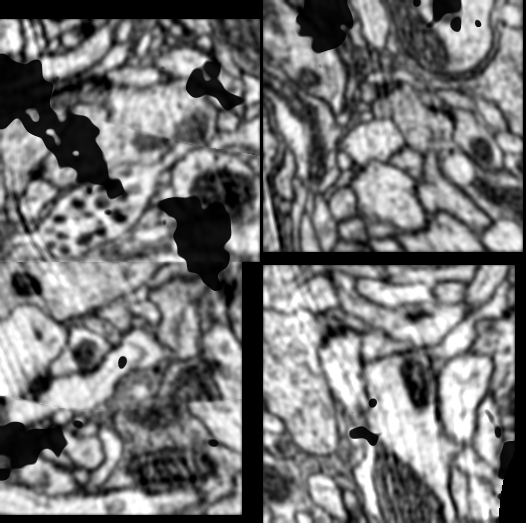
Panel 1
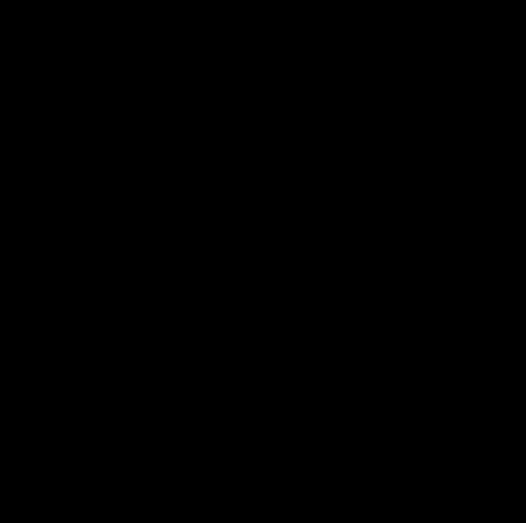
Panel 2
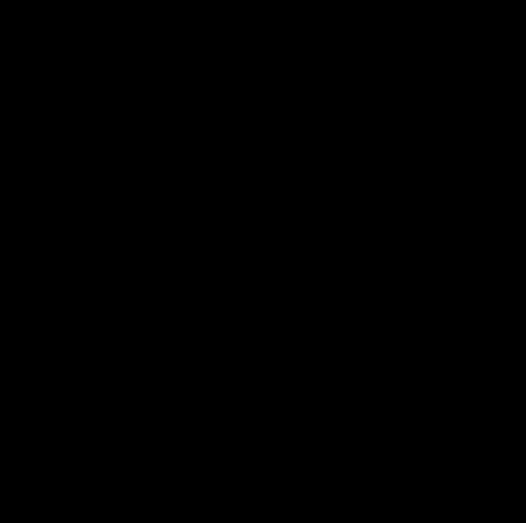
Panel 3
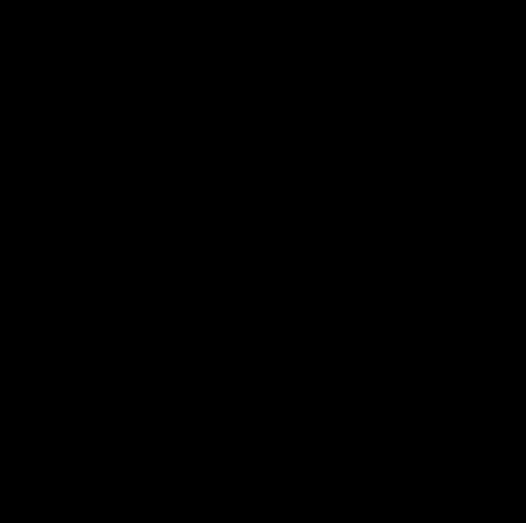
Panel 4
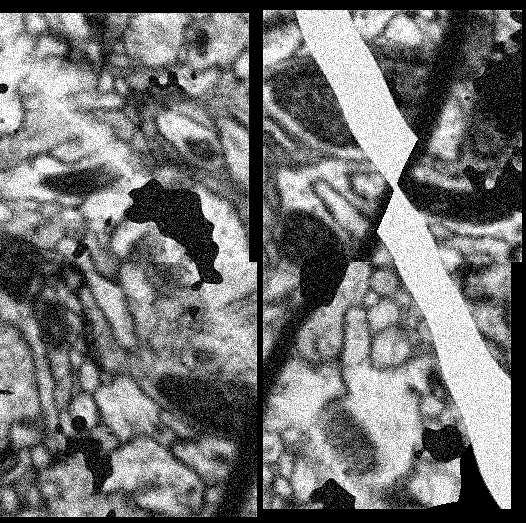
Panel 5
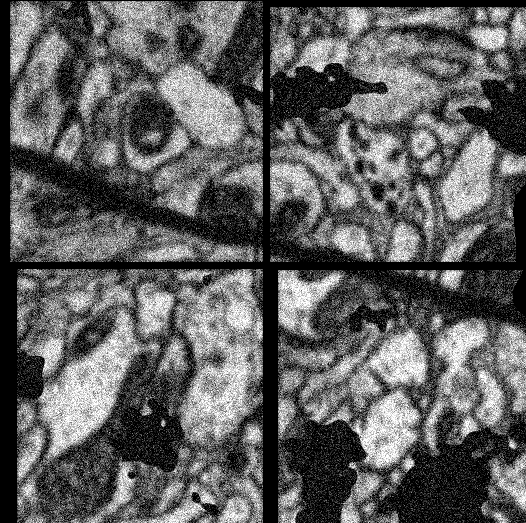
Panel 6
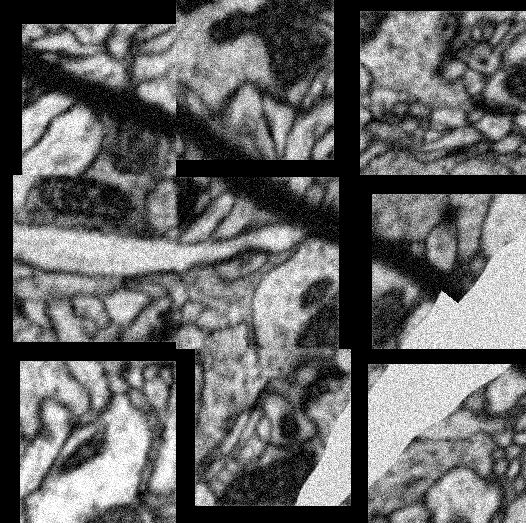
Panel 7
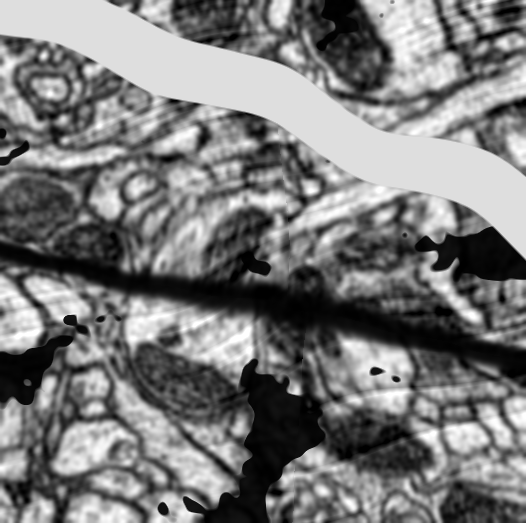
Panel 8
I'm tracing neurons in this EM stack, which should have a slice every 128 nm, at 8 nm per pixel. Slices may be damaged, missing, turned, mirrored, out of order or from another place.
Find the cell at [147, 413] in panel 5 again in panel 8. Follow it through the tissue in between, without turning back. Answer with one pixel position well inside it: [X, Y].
[86, 448]

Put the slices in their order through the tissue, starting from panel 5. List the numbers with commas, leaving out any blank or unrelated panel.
5, 7, 1, 6, 8

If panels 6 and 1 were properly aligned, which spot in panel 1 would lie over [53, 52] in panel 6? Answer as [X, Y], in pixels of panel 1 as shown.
[190, 305]

